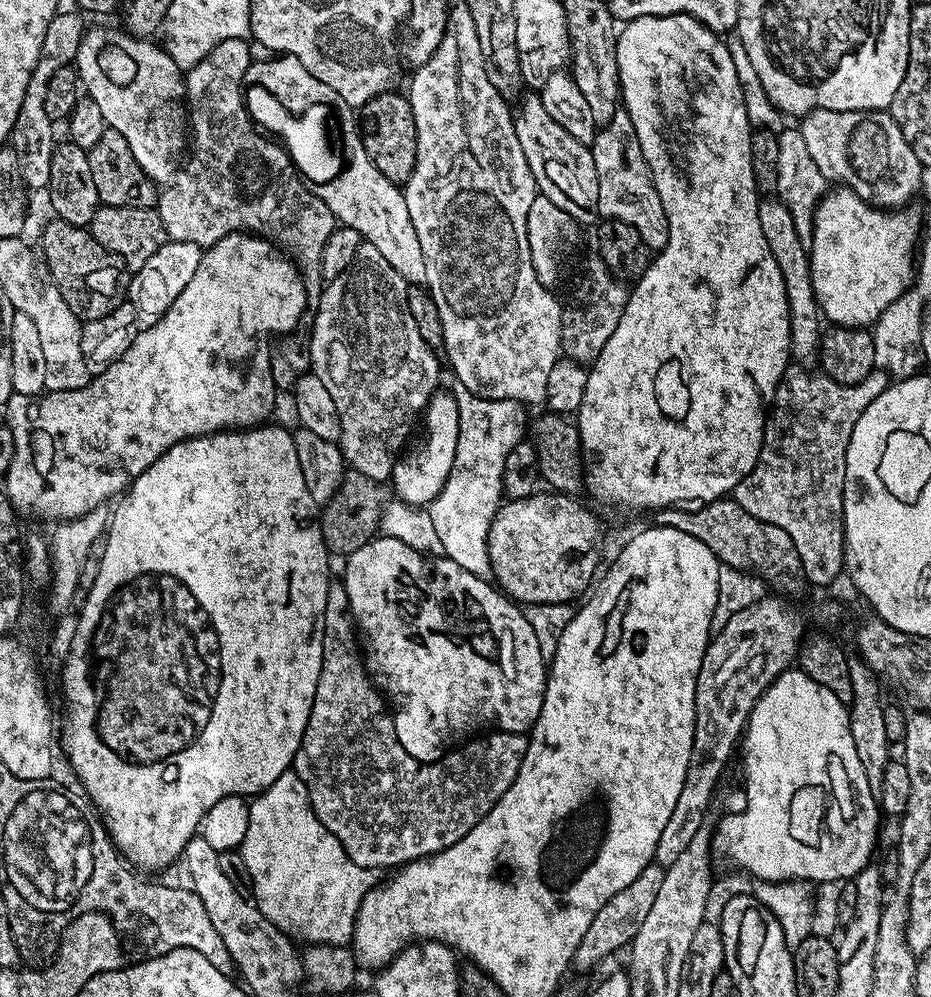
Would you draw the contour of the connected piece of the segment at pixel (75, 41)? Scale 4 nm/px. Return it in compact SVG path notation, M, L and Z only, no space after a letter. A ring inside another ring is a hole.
M59 11L47 27L46 37L43 38L42 50L39 52L38 62L31 72L30 83L27 87L29 96L22 98L22 110L18 110L16 124L12 127L10 146L18 154L20 169L23 170L29 185L39 182L47 182L50 178L50 158L54 147L52 140L53 121L49 120L46 114L46 98L44 96L33 96L32 91L41 88L46 90L50 82L50 75L62 66L72 64L77 56L78 47L81 45L81 38L84 37L86 24L83 24L83 17L76 13Z

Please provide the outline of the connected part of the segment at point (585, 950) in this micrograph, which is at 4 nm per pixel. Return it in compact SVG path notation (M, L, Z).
M653 862L626 886L626 890L618 890L598 914L594 914L594 922L590 922L590 930L582 934L582 942L578 942L578 950L572 956L572 966L586 972L598 964L602 963L607 956L615 954L619 948L627 949L632 943L634 934L638 934L638 929L642 927L642 921L650 914L650 906L654 906L654 898L658 895L659 888L662 887L664 869L659 864Z

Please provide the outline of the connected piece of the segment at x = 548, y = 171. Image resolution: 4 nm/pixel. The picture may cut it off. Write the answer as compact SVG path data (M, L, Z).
M537 93L528 95L515 115L515 134L521 143L537 191L543 199L574 217L582 226L595 225L600 218L598 210L597 167L591 147L574 138L566 128L550 117Z

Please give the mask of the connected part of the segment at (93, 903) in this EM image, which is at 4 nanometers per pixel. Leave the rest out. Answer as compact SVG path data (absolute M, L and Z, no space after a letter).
M97 815L88 816L90 830L90 881L80 891L70 909L72 916L82 913L103 912L113 919L117 929L126 928L146 948L145 955L152 959L169 953L170 950L192 949L198 950L210 966L214 966L223 976L232 976L234 965L226 949L225 942L211 925L210 916L206 912L202 900L191 887L166 886L164 884L150 884L135 873L122 859L112 842L108 829L104 827L103 819Z

